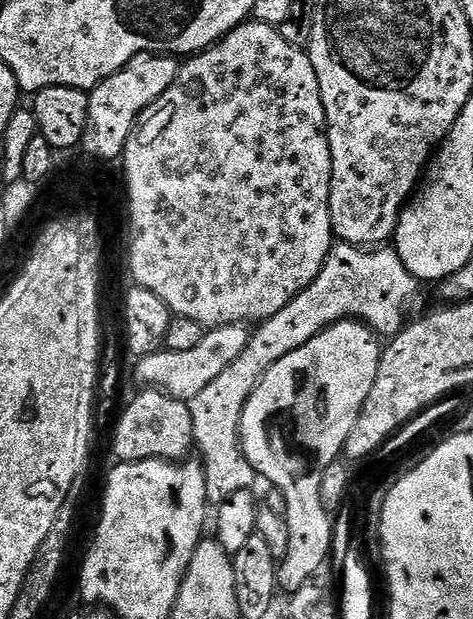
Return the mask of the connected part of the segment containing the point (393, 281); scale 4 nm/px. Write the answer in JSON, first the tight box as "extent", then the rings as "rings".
{"extent":[188,244,422,502],"rings":[[[333,244],[332,253],[326,259],[318,279],[314,279],[310,287],[303,289],[282,311],[278,311],[278,315],[263,322],[257,328],[260,330],[249,336],[242,355],[238,355],[238,359],[234,359],[234,363],[230,363],[230,367],[226,367],[226,371],[214,379],[214,383],[207,385],[203,391],[198,391],[198,395],[194,395],[188,402],[194,423],[192,440],[198,453],[200,449],[198,455],[204,467],[209,502],[229,501],[238,491],[251,490],[252,480],[257,480],[257,473],[244,457],[240,420],[247,401],[270,366],[290,355],[290,351],[310,343],[310,339],[338,321],[363,321],[381,338],[395,337],[402,328],[400,316],[403,315],[408,300],[419,289],[422,289],[421,282],[404,266],[395,248]]]}

